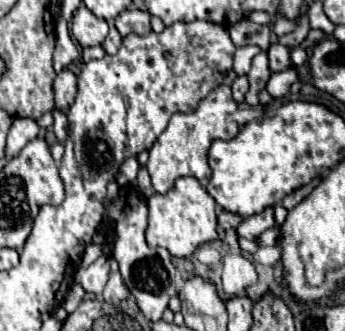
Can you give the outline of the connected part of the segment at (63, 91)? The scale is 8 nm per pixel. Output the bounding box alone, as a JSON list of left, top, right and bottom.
[53,69,77,109]

